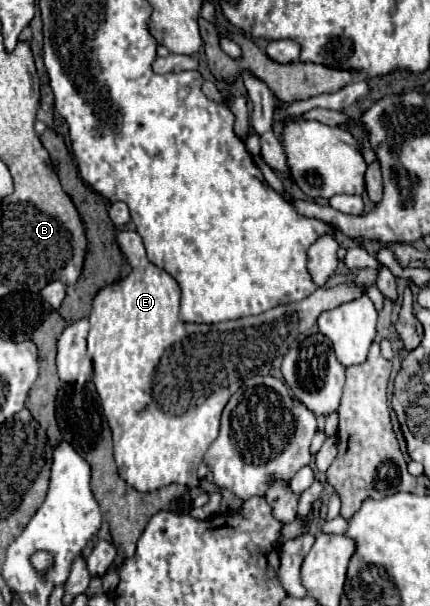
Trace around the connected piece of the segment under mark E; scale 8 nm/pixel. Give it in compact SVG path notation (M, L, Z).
M121 231L117 235L117 243L133 267L133 275L127 275L123 281L112 283L97 293L89 315L91 329L87 337L89 353L93 357L95 389L101 399L107 423L113 431L115 463L119 467L119 475L137 491L147 493L171 483L195 487L199 483L197 467L201 465L209 445L219 435L221 411L229 397L243 385L243 381L265 371L275 359L283 357L289 349L289 343L295 341L301 331L309 329L321 311L351 301L363 289L357 285L339 285L333 289L319 287L301 301L277 305L261 315L249 315L211 325L195 325L179 319L181 289L165 269L159 269L147 259L139 233Z

